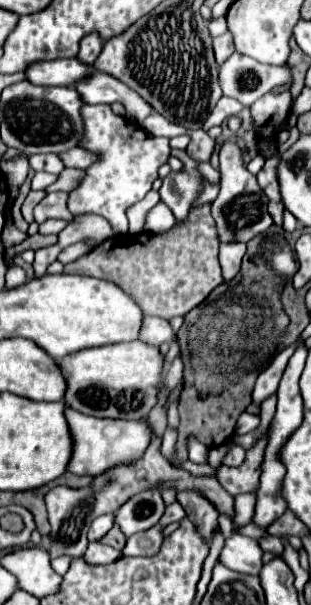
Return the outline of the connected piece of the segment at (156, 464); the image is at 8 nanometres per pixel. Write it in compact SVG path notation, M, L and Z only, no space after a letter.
M153 436L153 442L149 444L149 450L145 452L145 458L141 458L141 462L137 462L137 466L119 466L117 470L109 470L109 474L99 474L97 478L93 478L93 484L81 490L73 490L67 486L57 486L53 488L47 496L45 496L45 504L47 504L47 512L49 512L49 522L51 522L51 558L55 556L73 556L79 558L85 554L87 550L87 530L93 522L93 518L101 516L101 514L111 514L113 510L117 510L117 506L125 504L131 496L145 492L145 490L167 490L173 488L177 492L185 492L185 490L193 490L199 492L201 496L205 496L219 514L229 516L231 520L235 518L235 498L219 486L215 476L193 476L187 470L177 470L173 466L169 466L169 462L161 456L159 444L161 440L157 436Z

